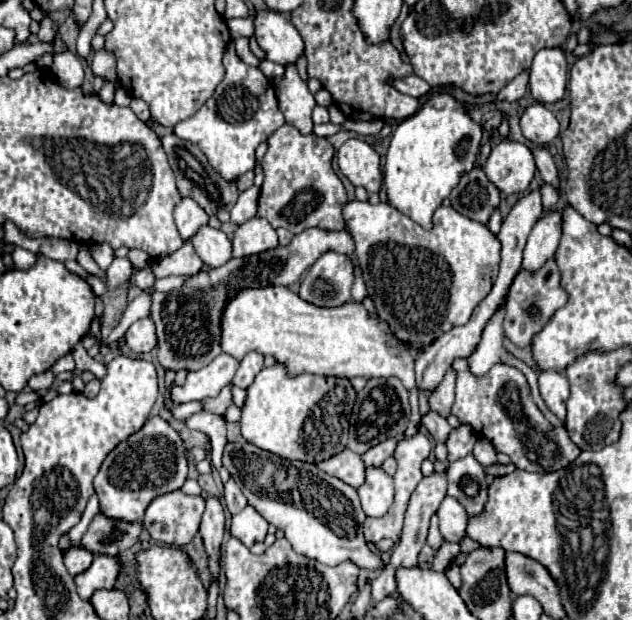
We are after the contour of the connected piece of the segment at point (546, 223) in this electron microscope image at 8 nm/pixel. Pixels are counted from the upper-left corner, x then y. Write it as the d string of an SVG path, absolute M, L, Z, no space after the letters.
M562 211L544 213L544 217L538 219L528 237L522 269L536 271L538 267L542 267L544 261L554 257L560 235L562 235Z

